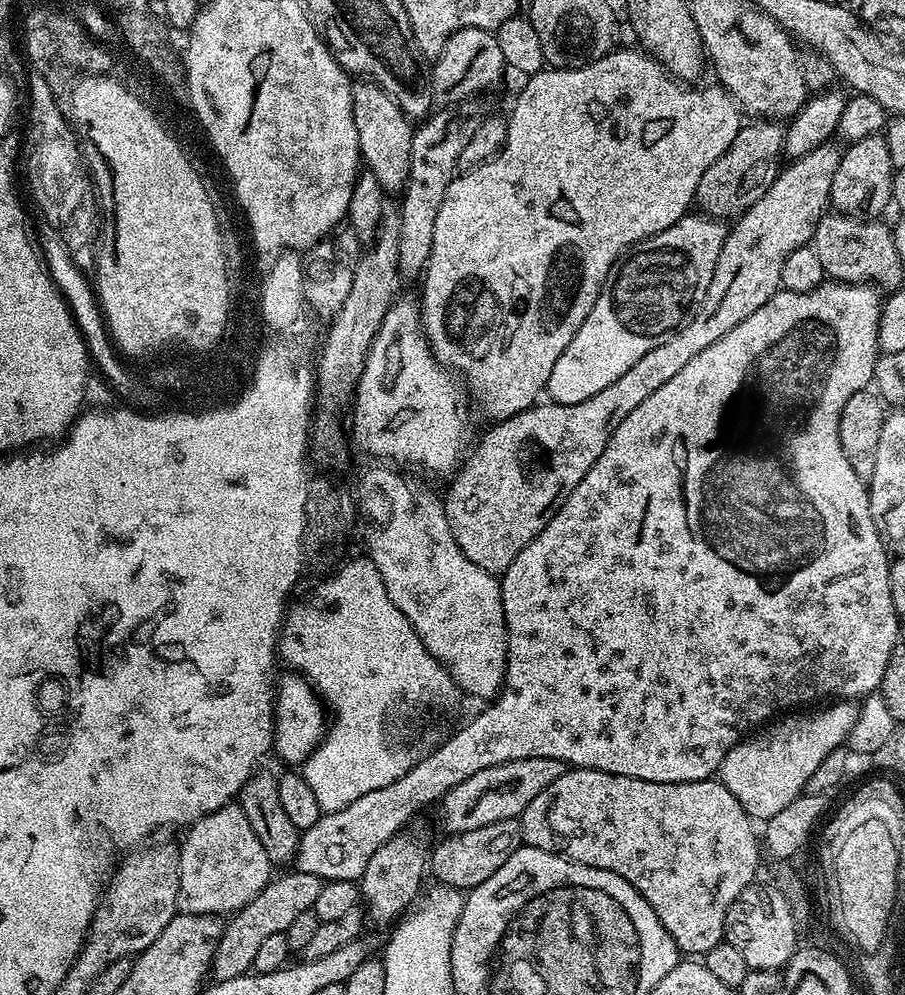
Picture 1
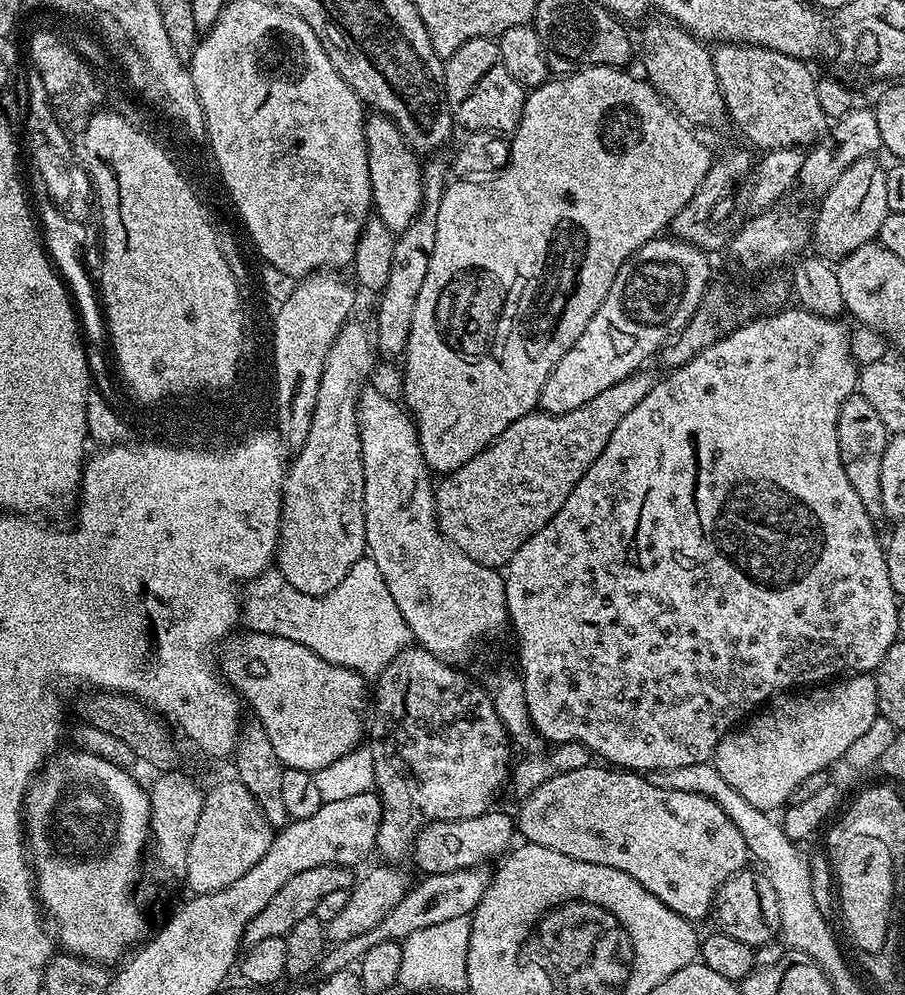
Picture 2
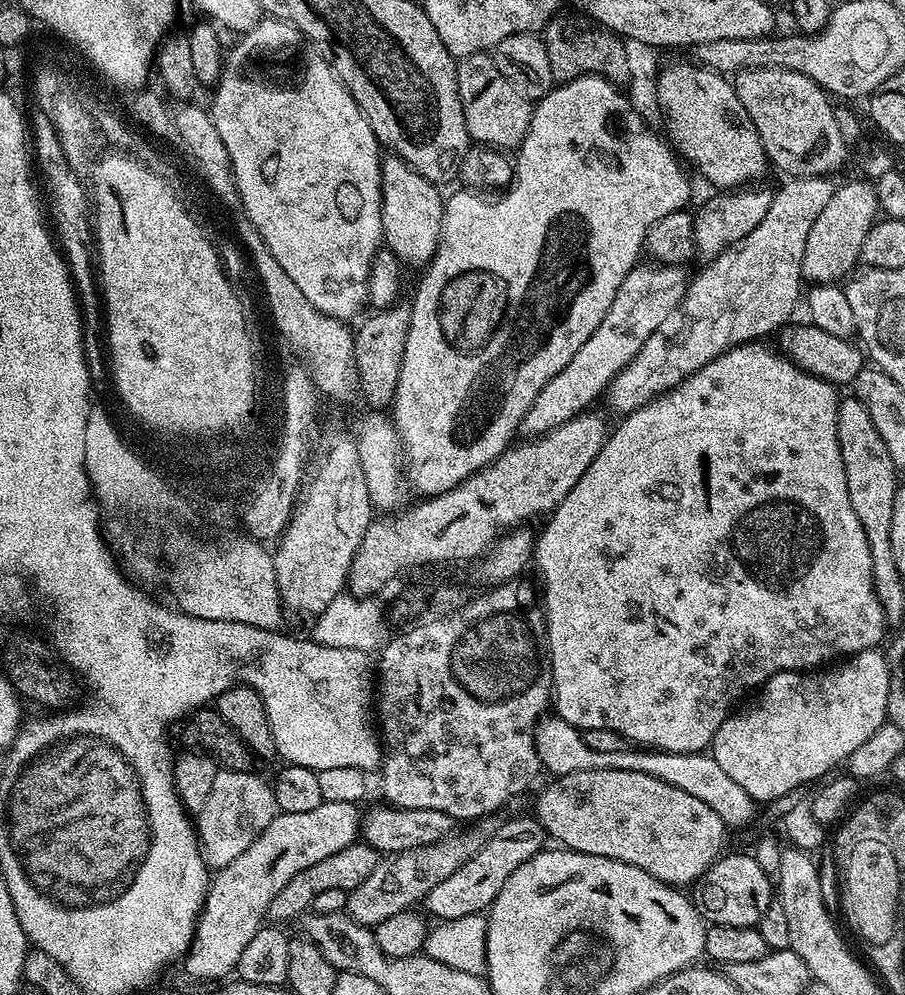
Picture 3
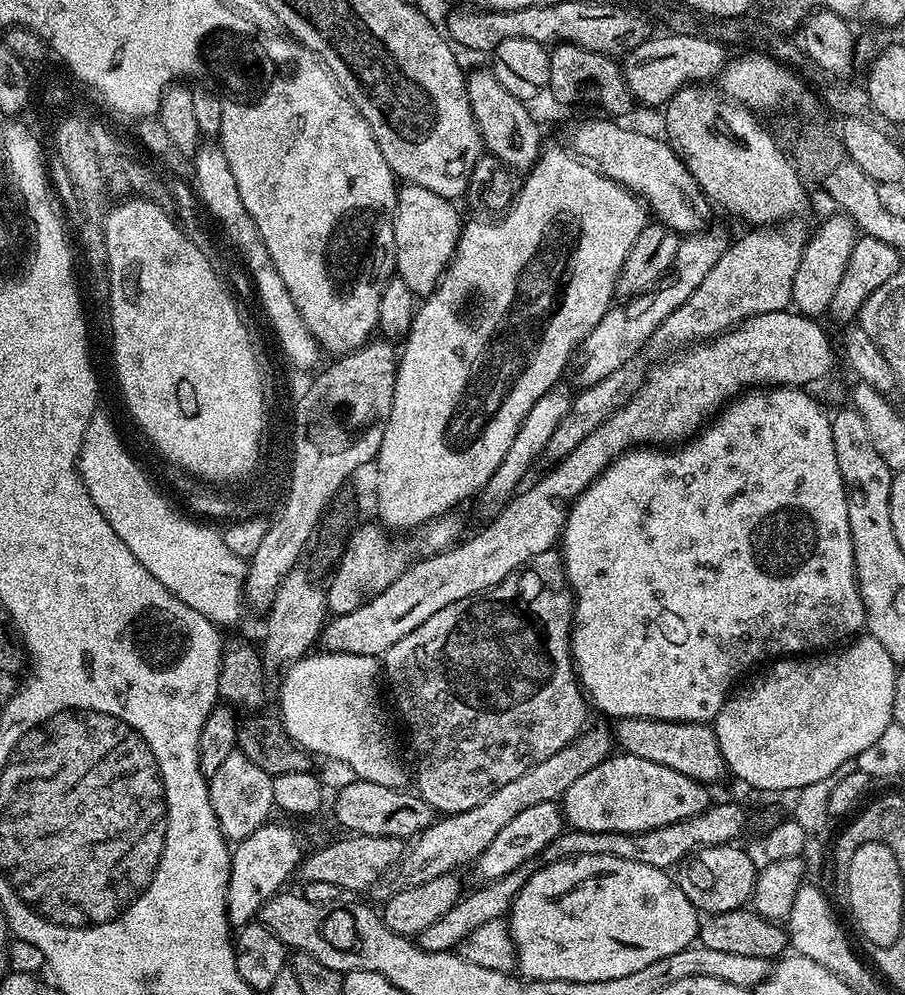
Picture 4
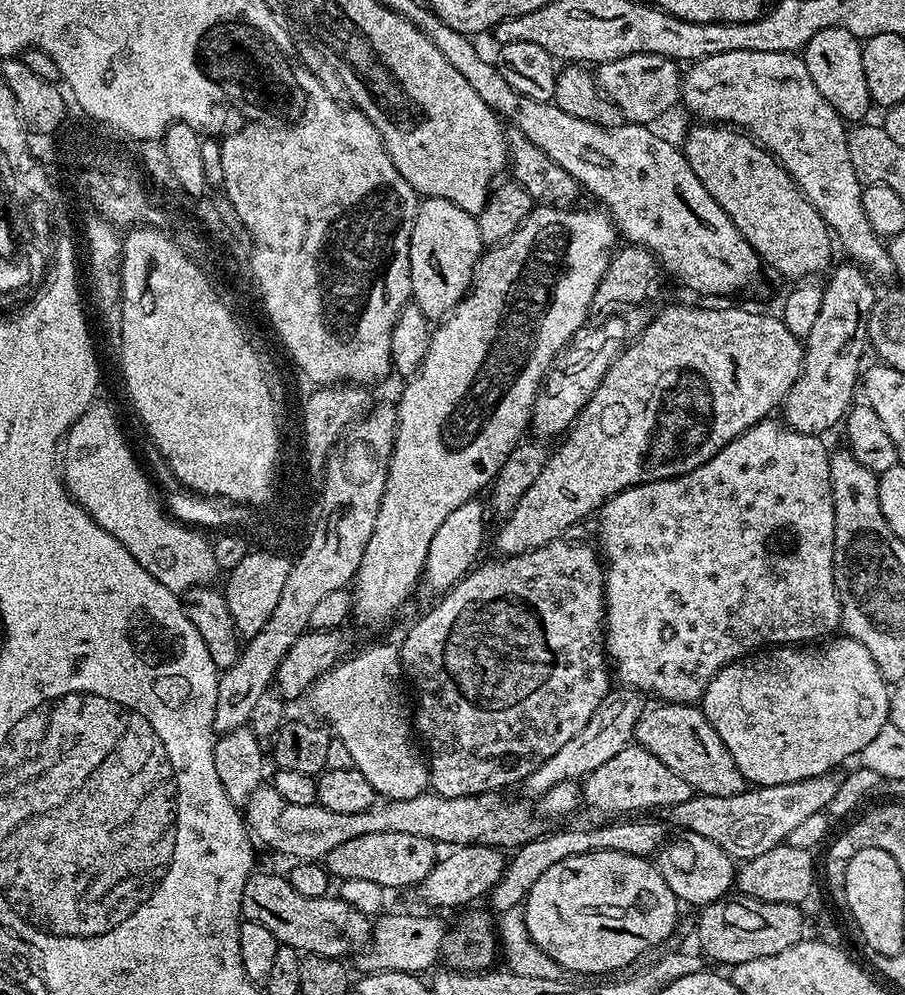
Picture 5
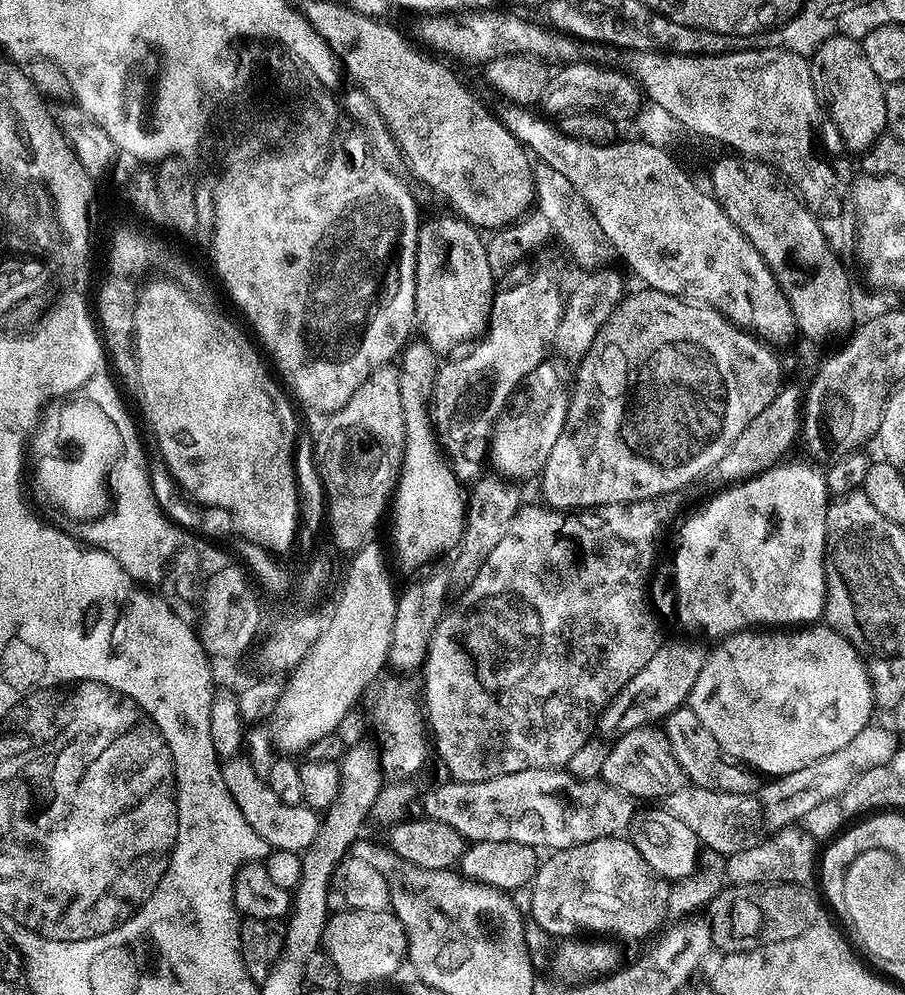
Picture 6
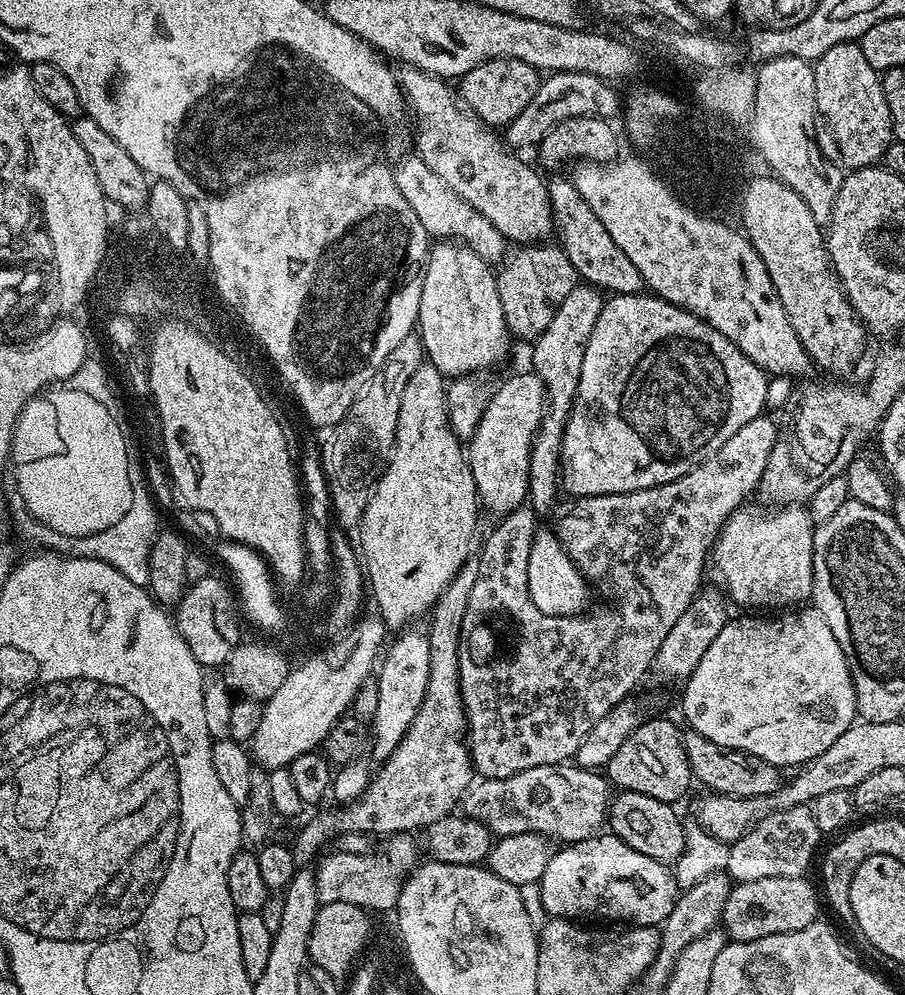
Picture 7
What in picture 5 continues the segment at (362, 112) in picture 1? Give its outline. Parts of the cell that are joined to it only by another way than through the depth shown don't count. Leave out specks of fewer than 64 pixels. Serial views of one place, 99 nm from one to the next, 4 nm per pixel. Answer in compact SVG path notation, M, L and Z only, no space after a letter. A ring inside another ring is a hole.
M433 196L421 199L416 206L416 217L410 230L410 282L412 283L411 299L426 314L429 322L439 322L451 312L458 302L468 295L480 257L486 245L482 242L478 222L462 206L454 206L454 202L446 202L446 198Z

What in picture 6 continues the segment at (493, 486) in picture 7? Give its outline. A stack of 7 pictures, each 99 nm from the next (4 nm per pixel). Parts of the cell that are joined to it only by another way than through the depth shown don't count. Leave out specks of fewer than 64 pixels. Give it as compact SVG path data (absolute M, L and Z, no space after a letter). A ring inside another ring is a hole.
M545 362L525 379L518 392L519 400L517 408L509 407L500 417L490 452L491 471L513 482L543 473L546 458L550 458L550 450L554 450L554 442L558 442L566 426L570 388L564 385L559 370L551 362Z

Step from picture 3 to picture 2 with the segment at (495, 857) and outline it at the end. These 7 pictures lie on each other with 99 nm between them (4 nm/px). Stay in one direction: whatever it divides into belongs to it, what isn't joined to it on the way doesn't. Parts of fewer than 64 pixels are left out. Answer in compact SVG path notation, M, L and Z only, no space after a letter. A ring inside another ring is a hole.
M480 865L479 867L448 871L446 874L434 875L429 873L425 875L426 878L417 885L415 883L403 896L402 901L398 902L394 909L386 914L380 925L356 938L333 943L320 957L319 975L326 977L351 969L353 965L362 960L367 951L370 951L372 947L377 946L383 940L400 942L410 934L429 926L469 917L475 912L482 894L488 889L491 873L489 867Z

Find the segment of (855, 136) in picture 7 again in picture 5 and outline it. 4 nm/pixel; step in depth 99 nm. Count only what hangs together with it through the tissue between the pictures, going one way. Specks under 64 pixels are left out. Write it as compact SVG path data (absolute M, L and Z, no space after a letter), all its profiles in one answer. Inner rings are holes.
M823 28L814 34L814 38L810 38L810 42L802 49L802 55L806 70L810 70L810 78L814 78L822 98L834 106L840 119L845 122L863 121L873 103L866 86L866 70L862 70L861 37L850 34L850 30Z

